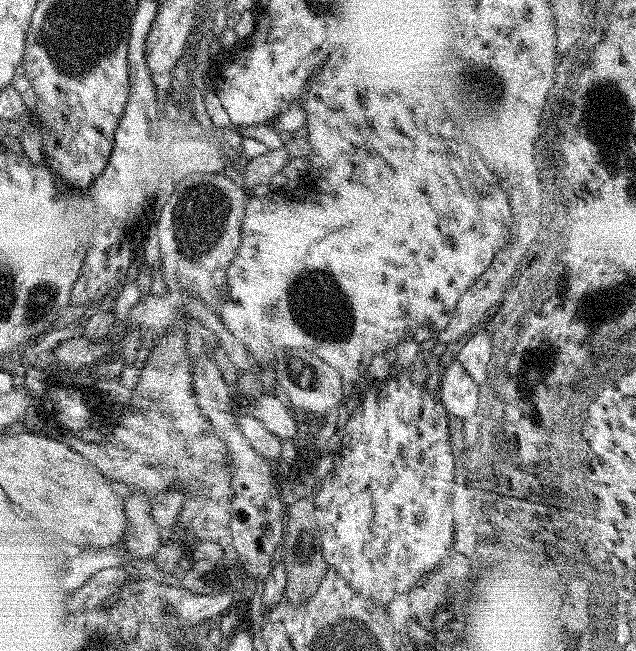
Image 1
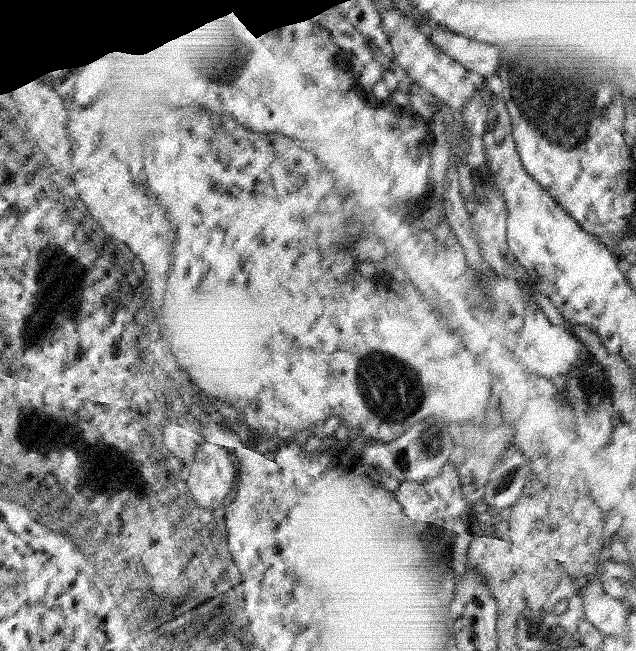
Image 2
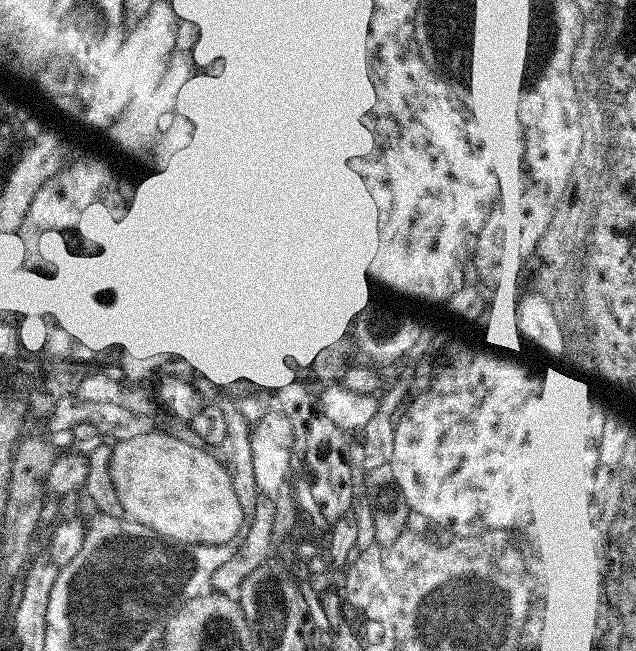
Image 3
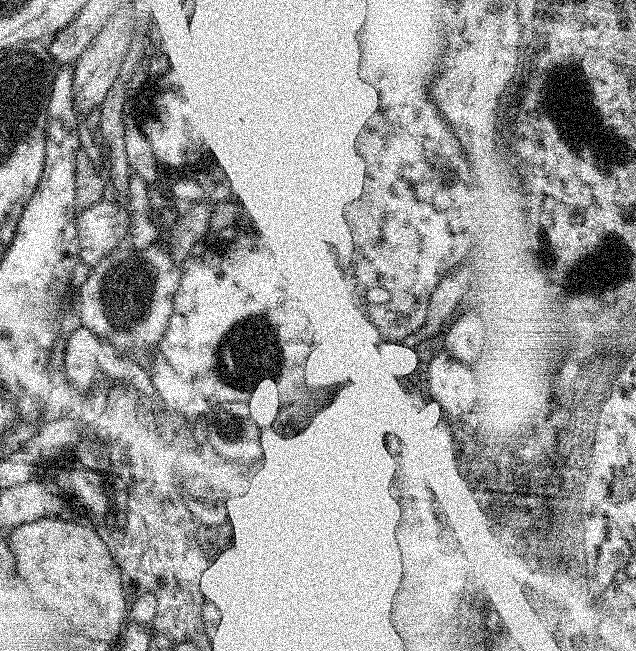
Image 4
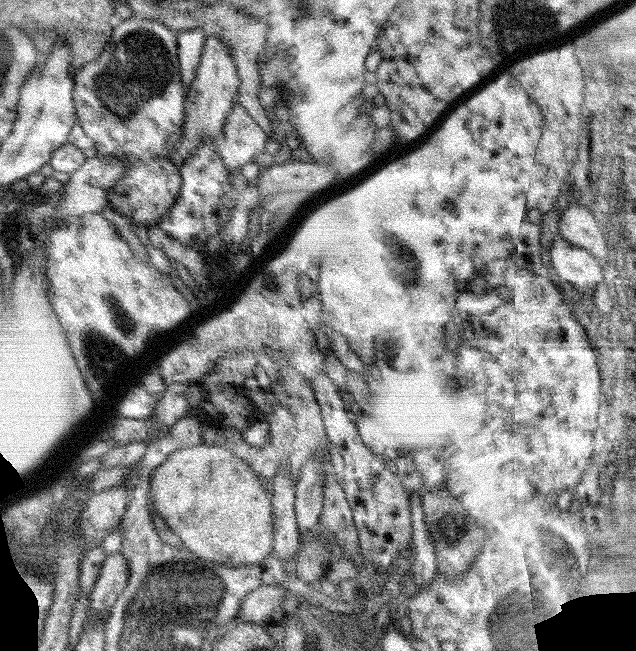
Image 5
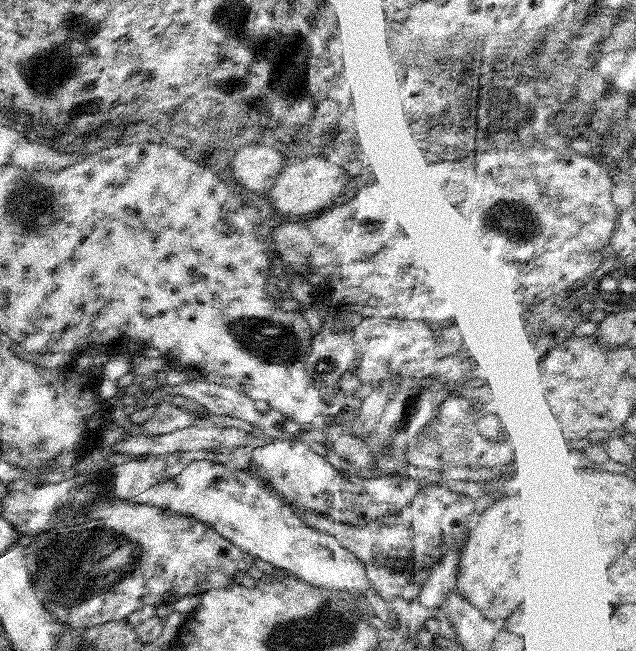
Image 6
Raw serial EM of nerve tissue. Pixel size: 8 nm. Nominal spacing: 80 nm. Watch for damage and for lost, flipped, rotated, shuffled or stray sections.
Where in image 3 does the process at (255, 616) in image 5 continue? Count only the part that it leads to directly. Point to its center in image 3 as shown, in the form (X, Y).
(258, 547)

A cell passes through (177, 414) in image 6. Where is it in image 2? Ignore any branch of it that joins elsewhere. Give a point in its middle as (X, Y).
(449, 262)

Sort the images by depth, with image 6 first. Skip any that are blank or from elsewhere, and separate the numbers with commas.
6, 2, 4, 1, 5, 3

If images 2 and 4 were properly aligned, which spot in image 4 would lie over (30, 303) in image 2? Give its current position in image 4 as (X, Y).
(605, 114)

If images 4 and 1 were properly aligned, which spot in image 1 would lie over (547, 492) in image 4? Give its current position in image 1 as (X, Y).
(547, 500)

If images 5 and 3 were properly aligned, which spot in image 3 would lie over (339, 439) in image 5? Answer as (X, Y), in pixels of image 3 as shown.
(292, 412)

